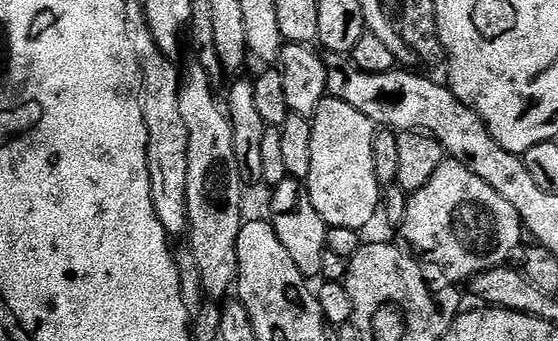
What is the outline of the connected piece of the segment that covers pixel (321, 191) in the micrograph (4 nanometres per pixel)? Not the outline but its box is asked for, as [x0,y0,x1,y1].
[306,97,382,231]

